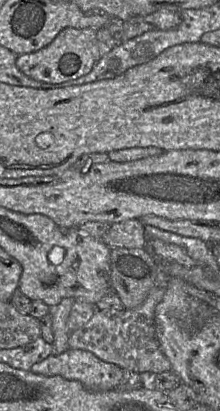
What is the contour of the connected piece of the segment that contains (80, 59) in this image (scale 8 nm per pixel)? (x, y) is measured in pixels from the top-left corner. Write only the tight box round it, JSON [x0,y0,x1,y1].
[16,28,99,83]

